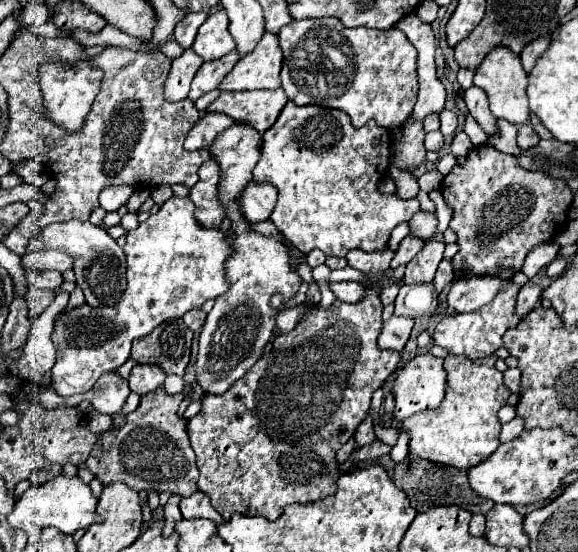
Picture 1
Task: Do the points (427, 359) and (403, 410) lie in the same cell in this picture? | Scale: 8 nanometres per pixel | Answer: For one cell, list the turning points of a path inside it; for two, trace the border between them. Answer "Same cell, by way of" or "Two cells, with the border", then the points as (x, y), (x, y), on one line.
Same cell, by way of (421, 372), (406, 383)

